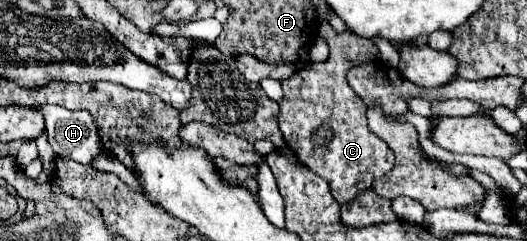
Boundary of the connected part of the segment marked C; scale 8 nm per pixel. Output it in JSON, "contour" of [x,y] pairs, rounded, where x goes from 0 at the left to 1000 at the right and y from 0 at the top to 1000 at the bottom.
{"contour":[[[607,95],[603,154],[615,162],[626,195],[626,237],[619,261],[581,261],[562,303],[546,328],[535,336],[539,361],[539,402],[528,427],[531,469],[524,485],[531,552],[543,585],[543,610],[558,627],[565,668],[581,685],[588,710],[607,726],[611,743],[622,751],[630,817],[653,851],[664,842],[679,801],[694,793],[706,776],[706,751],[721,726],[732,726],[748,693],[748,635],[744,618],[717,577],[710,552],[702,552],[698,510],[694,510],[694,436],[691,419],[672,386],[672,369],[660,353],[660,295],[672,270],[672,257],[710,257],[715,249],[719,212],[706,170],[687,162],[679,145],[668,145],[664,129],[641,137],[634,129],[622,95]]]}

